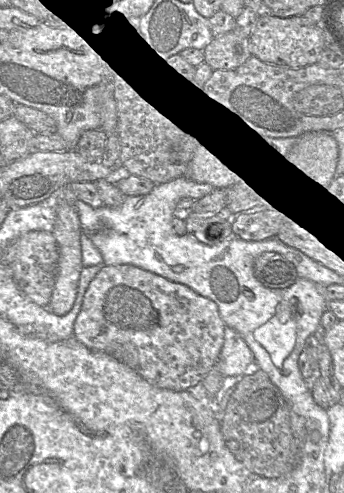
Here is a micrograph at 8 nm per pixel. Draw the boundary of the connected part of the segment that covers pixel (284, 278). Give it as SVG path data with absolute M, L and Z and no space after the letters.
M265 252L256 257L254 275L269 289L285 289L299 279L294 264L276 252Z

